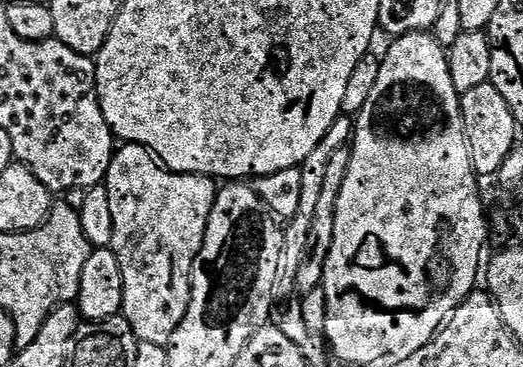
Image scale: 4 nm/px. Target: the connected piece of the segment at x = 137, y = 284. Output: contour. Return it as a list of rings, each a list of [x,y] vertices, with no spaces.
[[[126,143],[125,145],[119,146],[110,158],[110,164],[106,170],[104,180],[104,188],[105,187],[106,207],[110,210],[110,240],[108,240],[108,243],[120,261],[120,273],[124,281],[124,293],[122,294],[122,309],[120,313],[126,318],[128,325],[132,325],[134,335],[141,342],[167,348],[170,345],[172,333],[176,333],[180,321],[184,321],[184,313],[188,313],[192,265],[200,253],[200,245],[204,241],[204,233],[208,229],[208,217],[212,213],[212,205],[216,201],[220,190],[219,184],[211,179],[209,175],[181,175],[178,171],[171,171],[170,168],[162,166],[147,147],[142,147],[138,143]]]

